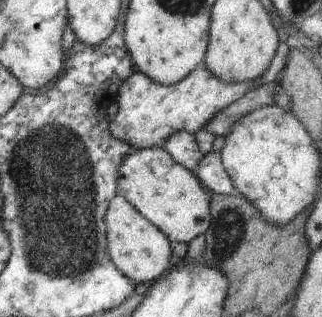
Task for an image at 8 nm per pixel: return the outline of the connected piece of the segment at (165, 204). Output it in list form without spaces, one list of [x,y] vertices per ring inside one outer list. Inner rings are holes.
[[[162,148],[131,151],[118,165],[117,194],[122,195],[169,243],[183,242],[203,234],[210,225],[209,192],[188,169],[174,161]]]

